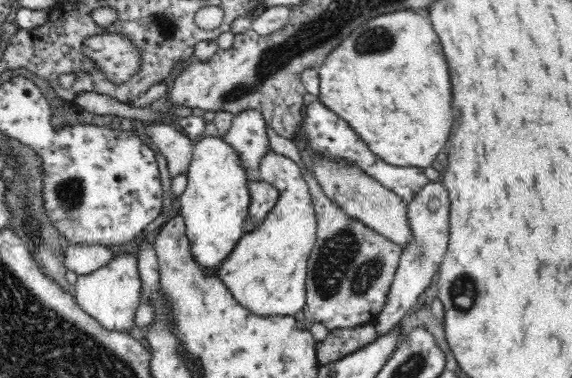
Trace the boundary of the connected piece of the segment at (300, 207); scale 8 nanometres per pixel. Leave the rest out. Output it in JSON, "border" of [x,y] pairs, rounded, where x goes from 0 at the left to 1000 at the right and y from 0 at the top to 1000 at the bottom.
{"border":[[[476,394],[458,413],[449,474],[486,500],[486,534],[449,608],[425,616],[409,661],[381,704],[378,730],[439,828],[456,839],[514,836],[535,799],[535,693],[554,630],[545,521],[526,439]]]}

